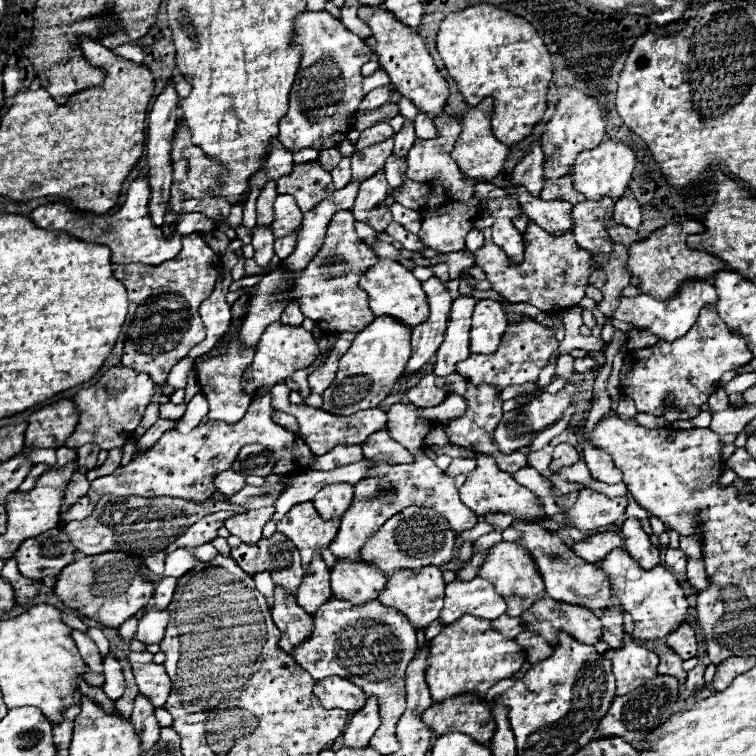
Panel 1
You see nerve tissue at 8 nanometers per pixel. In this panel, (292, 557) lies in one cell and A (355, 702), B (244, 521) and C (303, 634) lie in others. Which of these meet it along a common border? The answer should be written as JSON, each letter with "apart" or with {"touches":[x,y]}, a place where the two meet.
{"A":"apart","B":{"touches":[252,543]},"C":{"touches":[284,590]}}

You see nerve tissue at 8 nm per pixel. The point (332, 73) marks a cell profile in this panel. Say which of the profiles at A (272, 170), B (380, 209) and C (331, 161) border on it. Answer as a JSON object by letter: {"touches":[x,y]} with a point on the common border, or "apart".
{"A":{"touches":[285,147]},"B":"apart","C":{"touches":[328,148]}}

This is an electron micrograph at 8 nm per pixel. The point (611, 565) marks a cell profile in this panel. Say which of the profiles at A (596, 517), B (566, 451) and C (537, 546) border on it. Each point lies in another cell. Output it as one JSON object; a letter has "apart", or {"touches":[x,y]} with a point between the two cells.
{"A":"apart","B":"apart","C":{"touches":[609,581]}}

